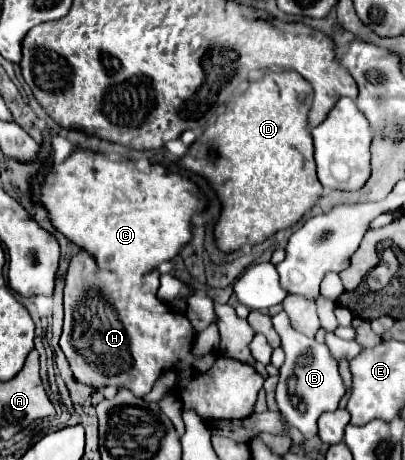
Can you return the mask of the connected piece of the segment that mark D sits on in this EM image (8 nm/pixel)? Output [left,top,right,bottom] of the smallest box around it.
[180,71,322,253]

